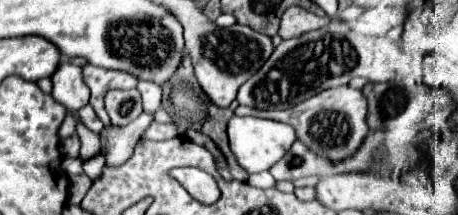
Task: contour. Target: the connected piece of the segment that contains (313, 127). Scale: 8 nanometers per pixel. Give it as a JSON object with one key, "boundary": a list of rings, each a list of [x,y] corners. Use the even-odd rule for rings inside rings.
{"boundary":[[[336,86],[336,88],[322,90],[316,96],[288,110],[254,110],[248,106],[238,106],[234,114],[290,122],[296,128],[298,140],[302,140],[308,148],[314,148],[314,152],[326,154],[330,160],[342,160],[354,154],[354,150],[358,150],[358,144],[362,144],[364,140],[362,130],[366,126],[366,98],[362,90],[356,90],[350,86]]]}

